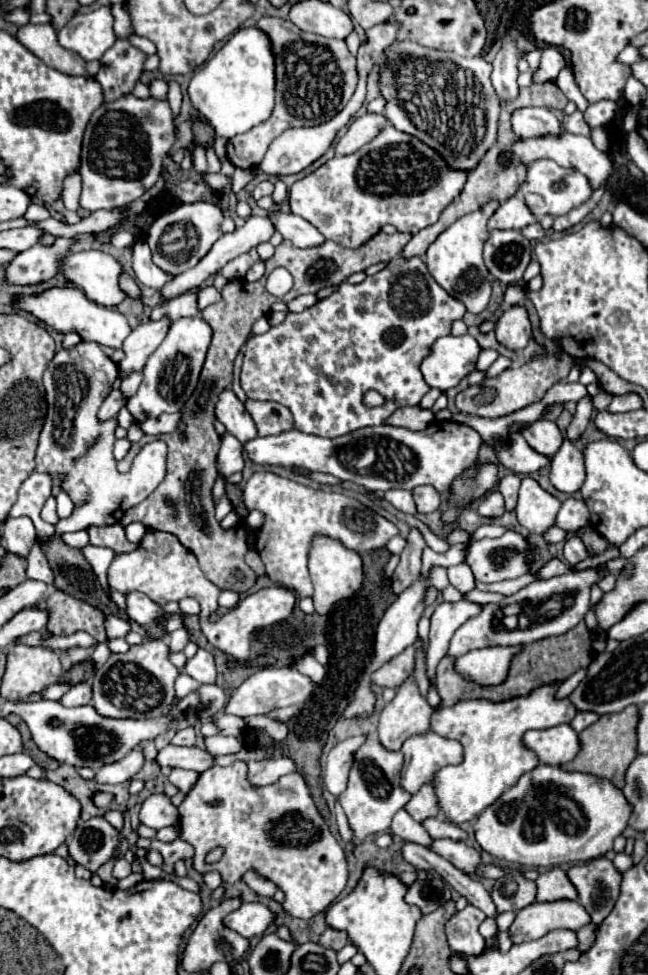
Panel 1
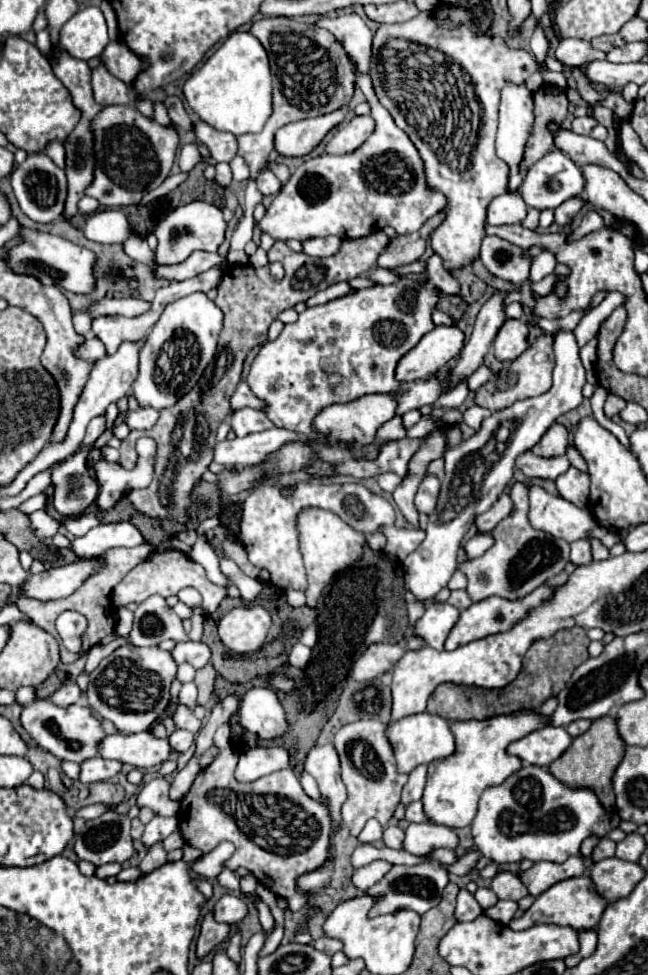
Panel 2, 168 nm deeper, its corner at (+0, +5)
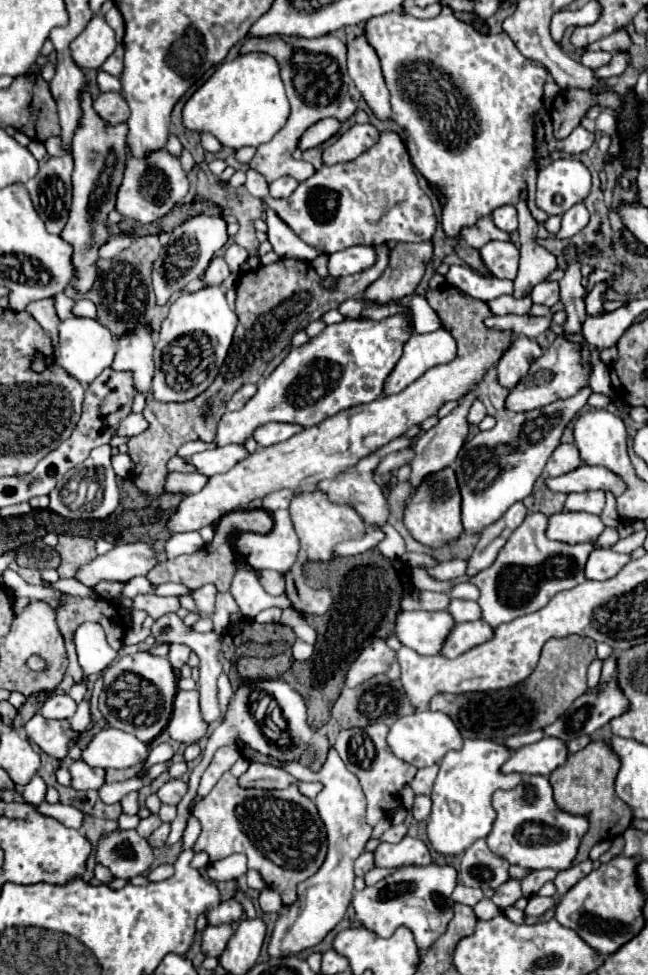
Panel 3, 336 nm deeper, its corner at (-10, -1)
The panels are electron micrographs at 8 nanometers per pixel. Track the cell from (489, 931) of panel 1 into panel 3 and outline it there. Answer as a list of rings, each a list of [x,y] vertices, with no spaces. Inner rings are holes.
[[[532,896],[530,902],[528,902],[528,906],[526,906],[526,910],[524,910],[524,914],[528,914],[528,916],[542,916],[548,910],[556,908],[558,902],[560,902],[560,896],[548,896],[548,898],[544,898],[544,896]]]

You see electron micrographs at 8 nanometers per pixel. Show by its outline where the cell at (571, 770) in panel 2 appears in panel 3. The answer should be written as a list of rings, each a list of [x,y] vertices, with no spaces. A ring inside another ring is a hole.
[[[594,740],[584,750],[570,754],[568,762],[564,766],[556,768],[548,778],[560,810],[564,810],[568,814],[586,816],[588,824],[590,824],[572,864],[580,864],[582,860],[586,860],[590,848],[596,842],[614,840],[616,836],[620,836],[632,820],[630,806],[626,802],[622,802],[620,798],[616,798],[616,792],[614,792],[614,778],[618,774],[618,768],[620,768],[620,760],[610,750],[610,746],[604,740]]]

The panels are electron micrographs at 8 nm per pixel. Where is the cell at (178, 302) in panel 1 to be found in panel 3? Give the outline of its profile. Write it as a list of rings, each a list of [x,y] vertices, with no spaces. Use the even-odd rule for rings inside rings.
[[[76,300],[72,306],[72,314],[82,318],[96,318],[96,306],[90,300]]]

